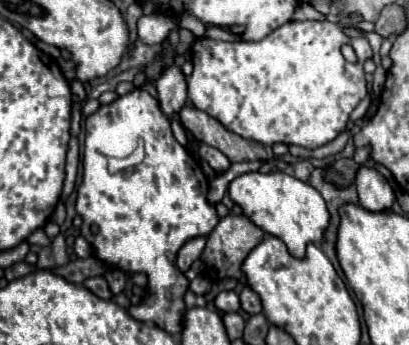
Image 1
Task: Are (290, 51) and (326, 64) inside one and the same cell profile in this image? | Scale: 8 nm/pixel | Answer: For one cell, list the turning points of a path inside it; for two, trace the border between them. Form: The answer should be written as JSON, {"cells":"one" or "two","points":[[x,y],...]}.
{"cells":"one","points":[[307,66]]}

